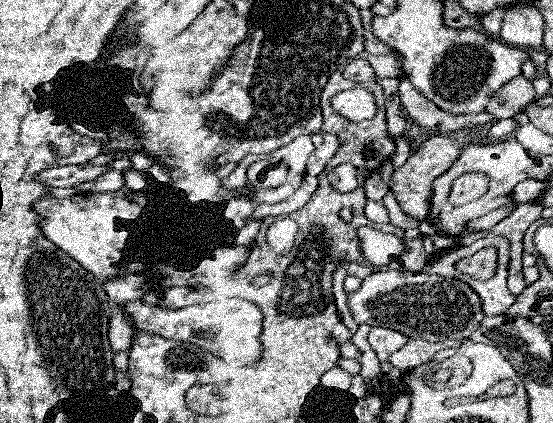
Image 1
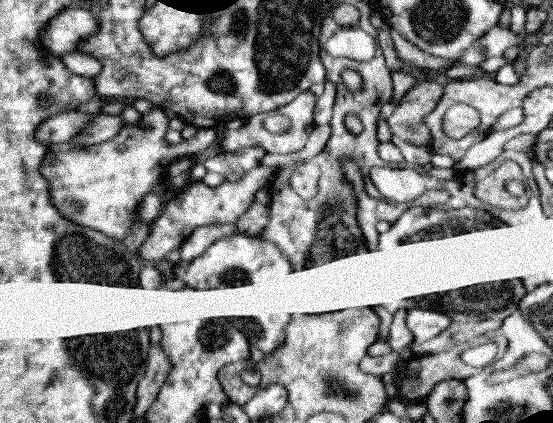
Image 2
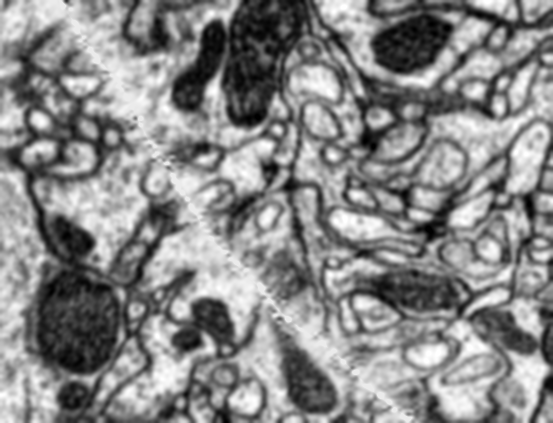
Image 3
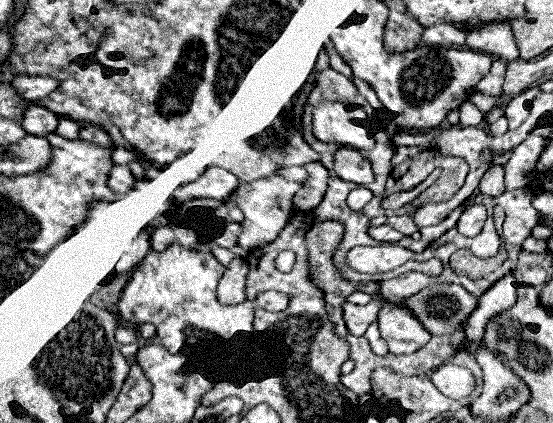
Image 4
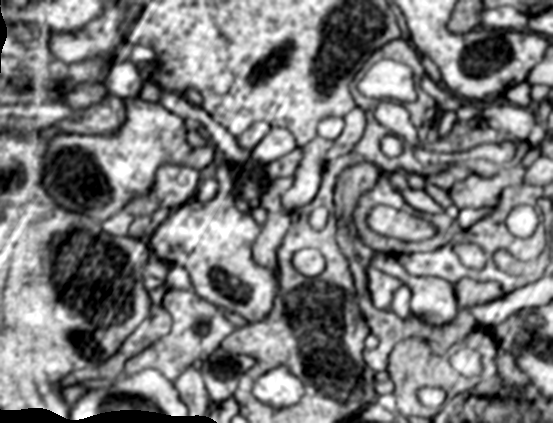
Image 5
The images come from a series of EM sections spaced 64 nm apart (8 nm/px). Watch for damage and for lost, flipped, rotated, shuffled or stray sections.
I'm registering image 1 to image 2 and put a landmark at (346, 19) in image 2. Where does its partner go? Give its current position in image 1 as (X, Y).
(355, 76)

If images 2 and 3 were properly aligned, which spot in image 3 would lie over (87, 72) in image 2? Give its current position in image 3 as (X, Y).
(81, 94)

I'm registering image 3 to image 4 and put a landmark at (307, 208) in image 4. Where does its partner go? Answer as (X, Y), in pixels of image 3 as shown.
(281, 166)

